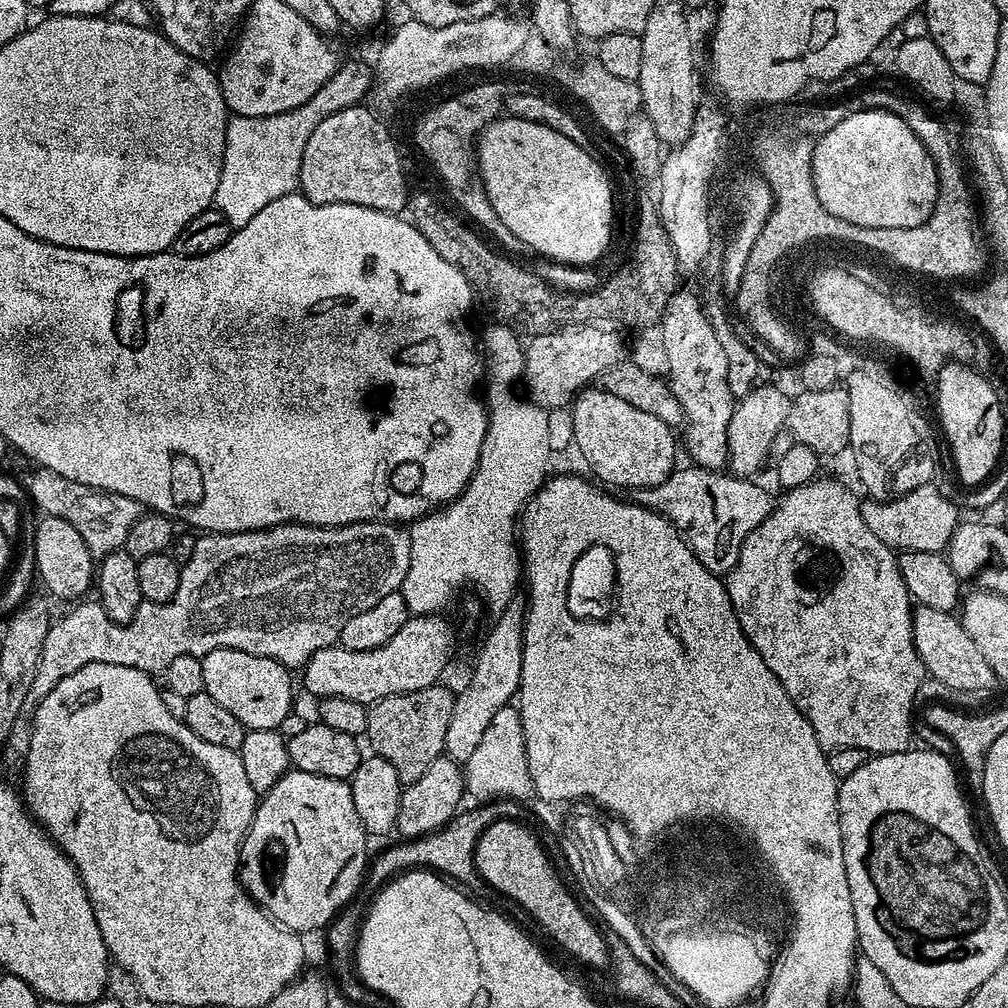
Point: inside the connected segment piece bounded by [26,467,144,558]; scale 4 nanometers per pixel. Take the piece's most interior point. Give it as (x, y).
(103, 518)

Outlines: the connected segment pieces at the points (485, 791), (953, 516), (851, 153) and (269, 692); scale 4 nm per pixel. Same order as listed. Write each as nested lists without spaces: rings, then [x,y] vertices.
[[[509,706],[494,714],[490,726],[486,726],[486,734],[482,734],[482,742],[478,742],[478,750],[470,754],[463,769],[466,792],[469,797],[476,799],[473,801],[492,802],[497,799],[495,796],[524,800],[533,795],[519,707]]]
[[[935,483],[923,484],[910,490],[910,494],[902,494],[893,500],[865,499],[860,509],[866,527],[887,548],[897,554],[901,552],[943,553],[957,525],[961,523],[962,517],[960,517],[961,509],[959,507],[956,509],[936,487]]]
[[[864,109],[821,135],[811,149],[818,201],[834,218],[867,228],[913,228],[930,214],[940,196],[940,177],[920,139],[898,114]]]
[[[210,650],[210,654],[202,658],[204,691],[230,710],[230,714],[234,714],[234,718],[248,730],[281,727],[280,723],[292,708],[292,676],[293,673],[274,662],[274,658],[262,658],[242,650]]]

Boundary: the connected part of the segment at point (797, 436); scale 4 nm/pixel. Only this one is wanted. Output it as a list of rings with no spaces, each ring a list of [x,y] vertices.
[[[843,387],[818,388],[801,391],[801,396],[791,401],[786,422],[778,430],[778,438],[772,443],[772,456],[779,458],[790,450],[790,446],[810,446],[821,457],[827,458],[835,452],[849,447],[850,438],[850,398]]]

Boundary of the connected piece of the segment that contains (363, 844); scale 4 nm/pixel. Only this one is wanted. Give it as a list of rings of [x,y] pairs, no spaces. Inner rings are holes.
[[[290,770],[284,777],[275,784],[269,792],[263,793],[259,797],[256,805],[256,813],[252,819],[252,824],[248,828],[248,833],[244,835],[244,844],[240,848],[240,883],[248,889],[253,900],[283,928],[289,932],[297,934],[305,934],[304,932],[312,932],[315,928],[320,930],[327,929],[332,923],[334,917],[341,910],[347,908],[353,903],[355,892],[361,891],[364,883],[366,869],[370,863],[370,852],[368,856],[368,843],[370,837],[365,832],[362,822],[358,818],[358,810],[354,810],[354,794],[352,786],[348,780],[335,780],[334,778],[326,778],[318,774],[306,774],[305,772],[297,772]]]

